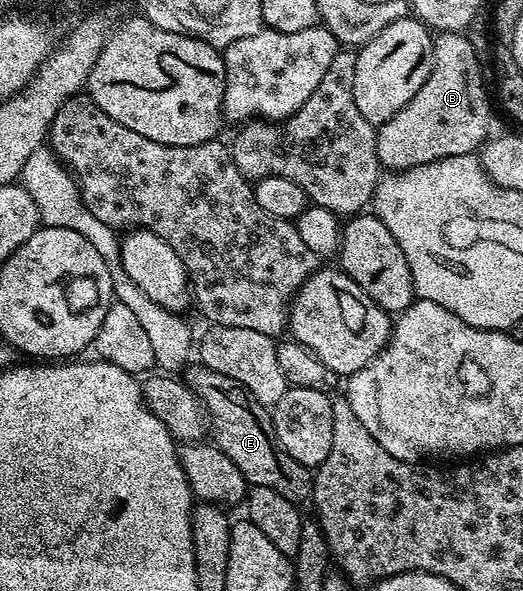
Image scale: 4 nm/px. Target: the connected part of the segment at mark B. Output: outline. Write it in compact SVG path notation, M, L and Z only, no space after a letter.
M439 32L434 35L431 47L431 67L429 68L429 76L425 80L425 84L421 84L421 88L417 88L413 100L409 100L409 104L405 104L405 108L398 110L388 122L382 123L378 127L375 143L377 144L377 156L379 157L380 167L386 168L391 172L412 170L415 166L424 166L430 162L440 162L441 159L448 158L449 156L475 154L482 147L485 139L488 137L487 129L491 126L491 102L487 99L486 88L483 87L483 70L479 67L479 54L475 51L474 44L466 38L467 36L463 32Z

